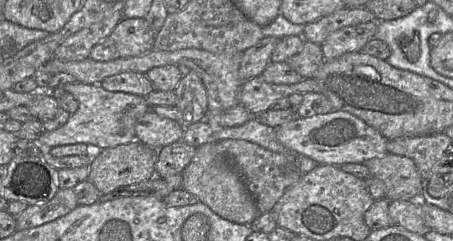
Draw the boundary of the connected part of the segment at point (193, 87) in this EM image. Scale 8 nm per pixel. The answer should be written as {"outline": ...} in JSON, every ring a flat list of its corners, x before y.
{"outline":[[189,70,183,75,174,90,177,97,178,110,181,112,183,129,193,123,205,120,208,109,206,88,198,74]]}

